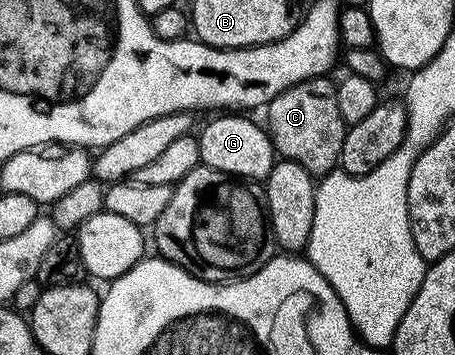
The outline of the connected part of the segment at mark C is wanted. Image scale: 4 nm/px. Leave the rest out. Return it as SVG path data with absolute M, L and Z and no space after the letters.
M318 76L315 80L300 82L284 90L276 98L272 98L269 104L265 105L265 112L270 142L281 159L296 162L304 166L304 170L308 170L311 174L325 174L339 163L341 146L344 144L348 125L346 119L340 114L338 89L333 79L330 81L330 78L326 76Z

